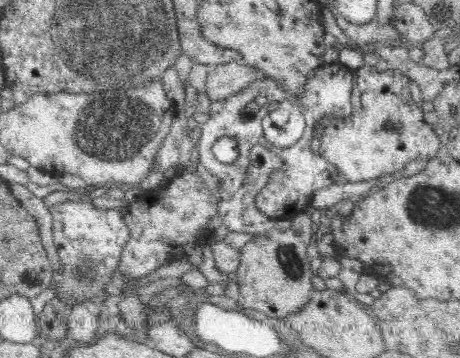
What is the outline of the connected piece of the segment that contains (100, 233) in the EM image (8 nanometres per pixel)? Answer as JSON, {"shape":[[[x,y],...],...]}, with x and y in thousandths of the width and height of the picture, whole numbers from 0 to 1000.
{"shape":[[[137,564],[107,578],[115,601],[115,676],[124,690],[135,751],[115,763],[111,796],[124,807],[128,830],[165,852],[211,827],[211,846],[226,841],[233,821],[224,804],[243,782],[243,765],[257,760],[257,723],[276,668],[283,637],[267,615],[265,587],[220,584],[189,564]]]}

